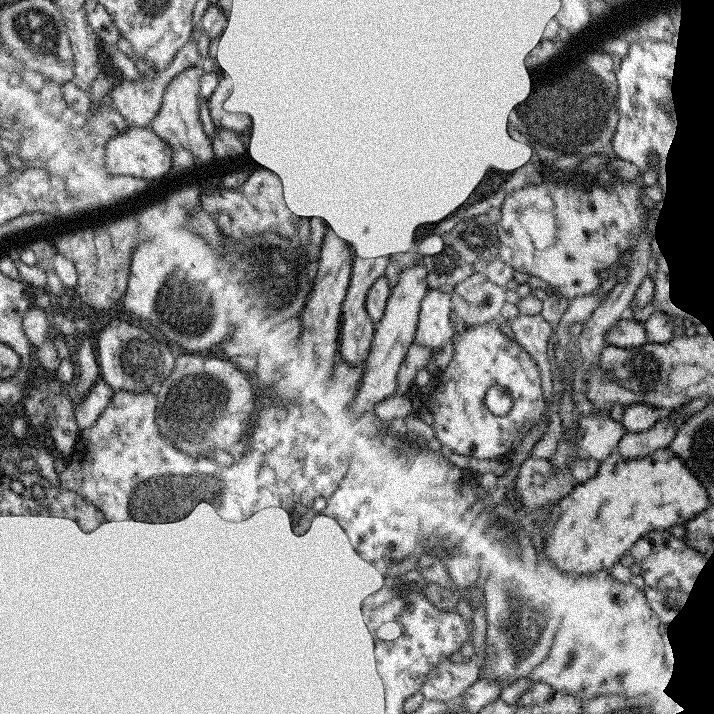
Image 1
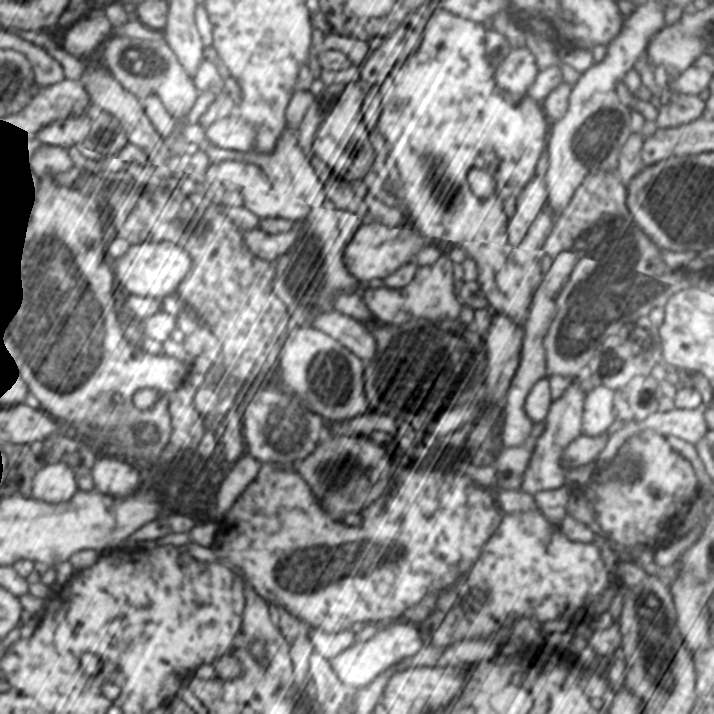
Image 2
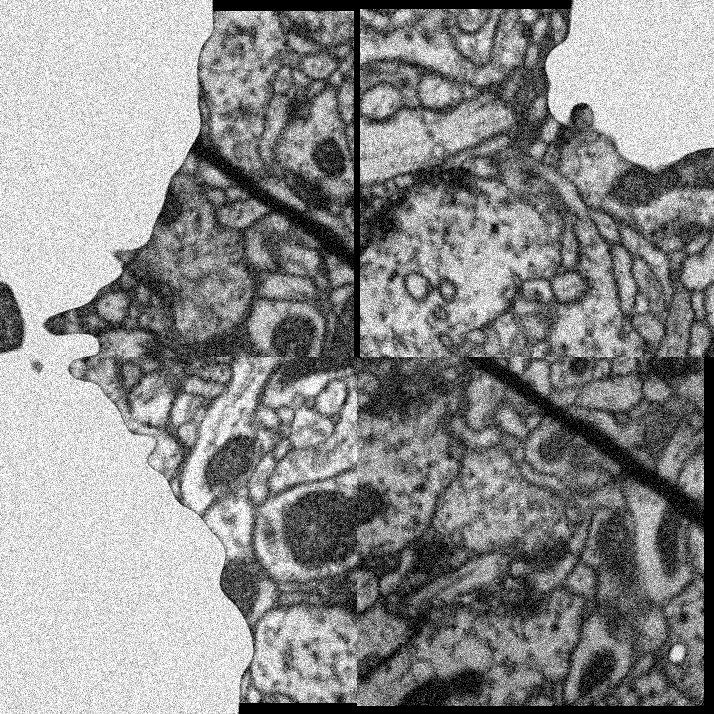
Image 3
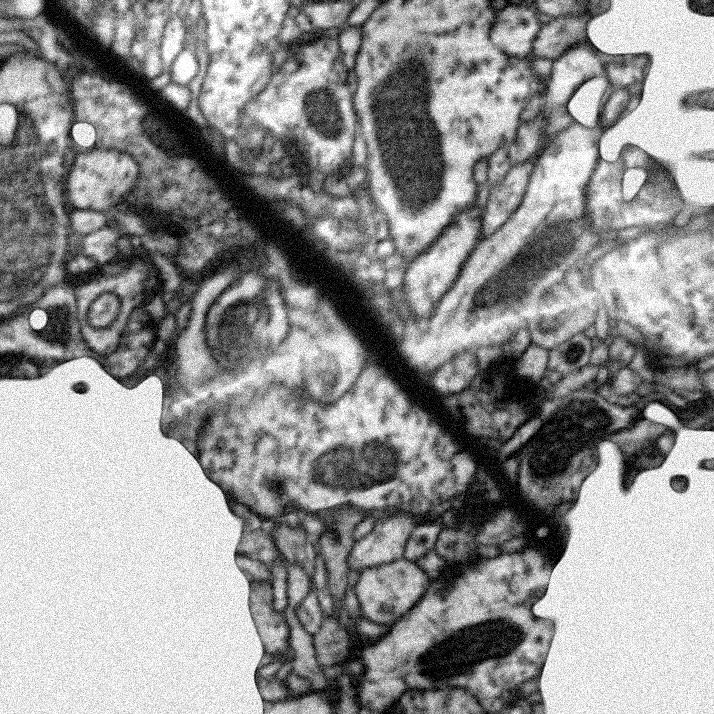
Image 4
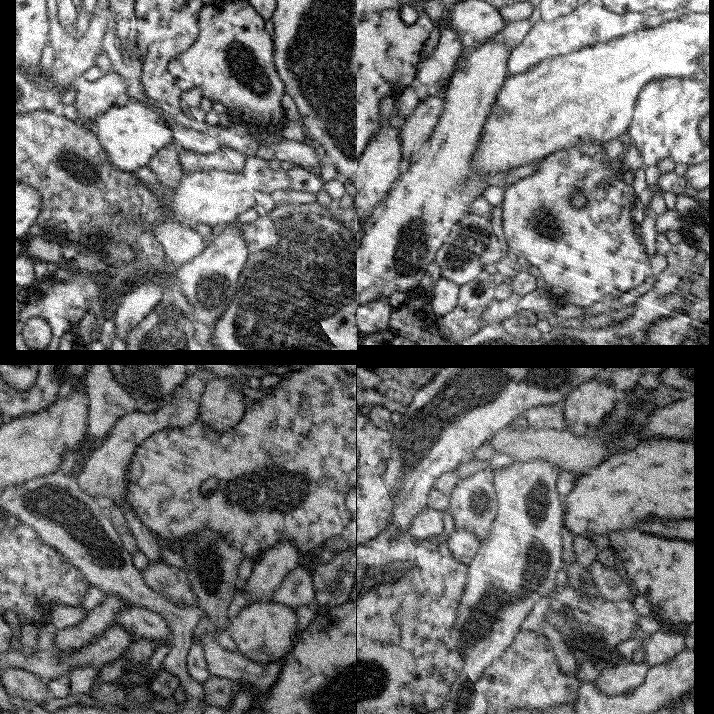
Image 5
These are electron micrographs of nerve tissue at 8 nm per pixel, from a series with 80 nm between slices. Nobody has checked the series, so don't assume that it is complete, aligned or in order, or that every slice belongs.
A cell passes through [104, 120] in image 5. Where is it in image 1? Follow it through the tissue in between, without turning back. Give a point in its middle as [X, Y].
[138, 152]

